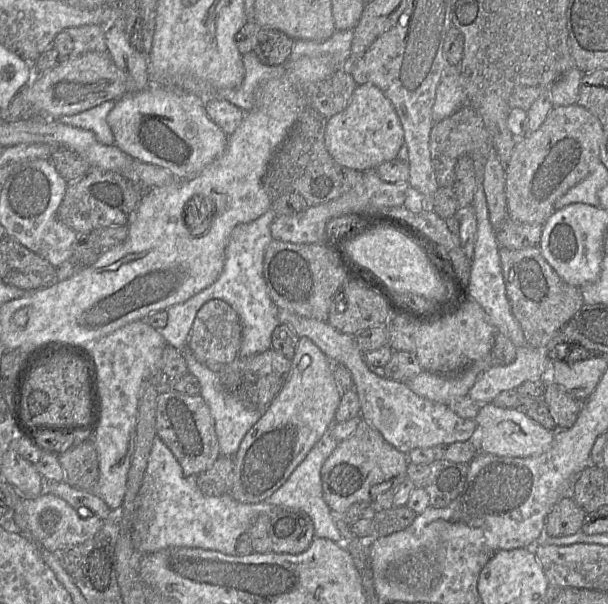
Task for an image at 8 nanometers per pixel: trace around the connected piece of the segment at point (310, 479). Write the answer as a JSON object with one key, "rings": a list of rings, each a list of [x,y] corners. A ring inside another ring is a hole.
{"rings":[[[330,426],[322,438],[313,446],[307,457],[292,472],[287,481],[265,501],[268,501],[271,505],[288,506],[303,510],[314,522],[316,538],[327,538],[343,545],[343,537],[334,522],[333,511],[323,498],[321,481],[321,468],[338,443],[332,435],[332,426]]]}

